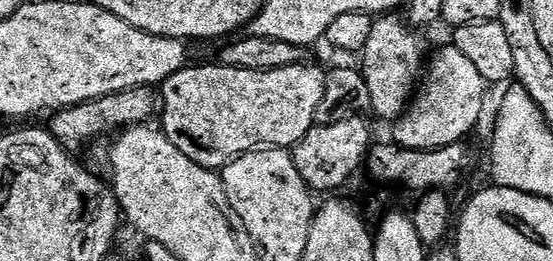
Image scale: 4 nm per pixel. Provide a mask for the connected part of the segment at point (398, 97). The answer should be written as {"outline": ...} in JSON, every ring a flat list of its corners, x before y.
{"outline":[[382,17,375,22,372,34,368,36,368,45,360,53,362,67,360,74,364,84,364,95,370,98,370,107,382,119,397,121,406,114,406,108,410,106,415,94,416,88,420,83,420,76,424,71,424,59,422,63,422,39,417,30,411,29,405,22,402,23,398,17]]}

